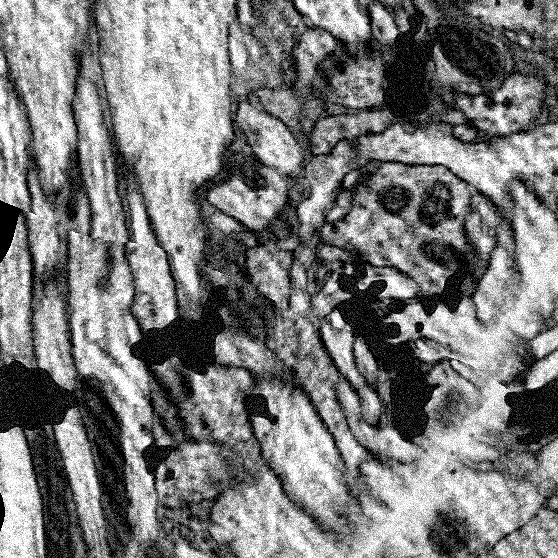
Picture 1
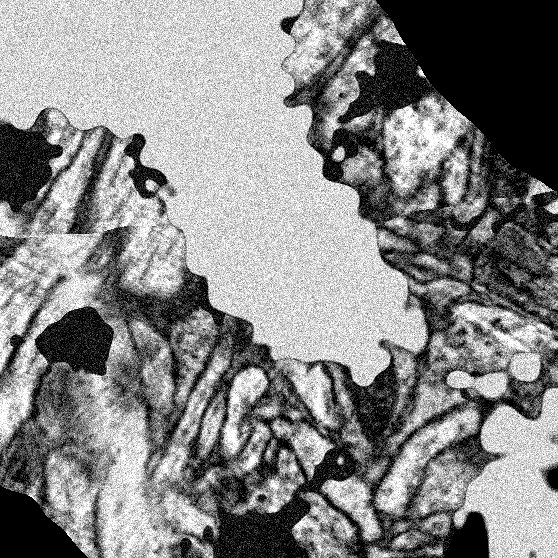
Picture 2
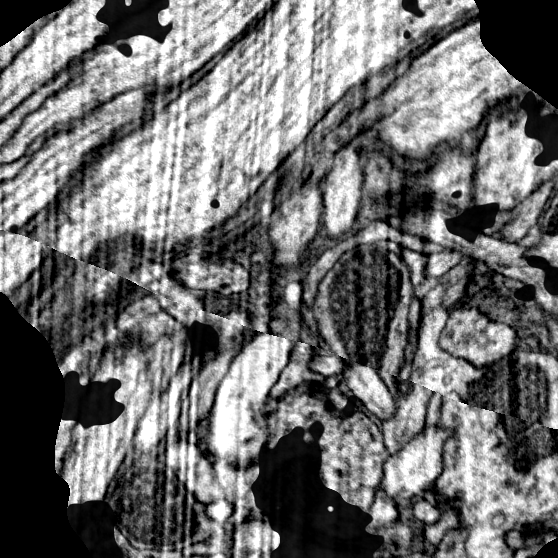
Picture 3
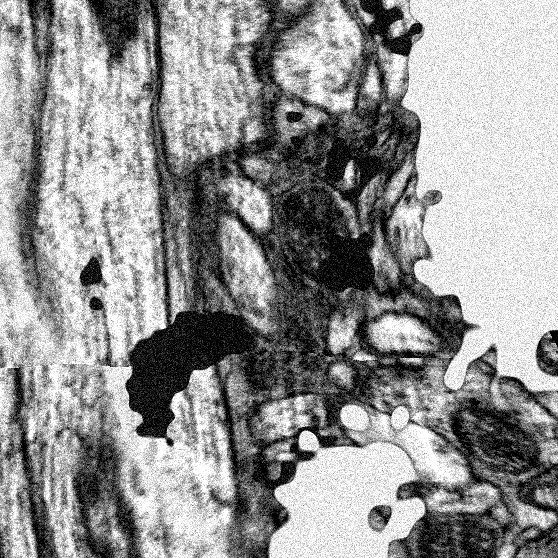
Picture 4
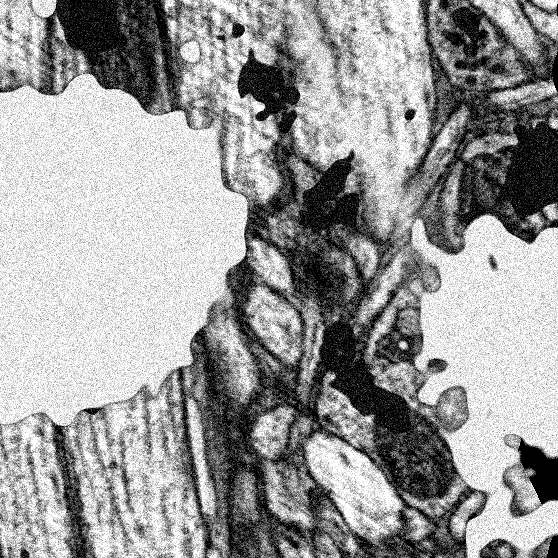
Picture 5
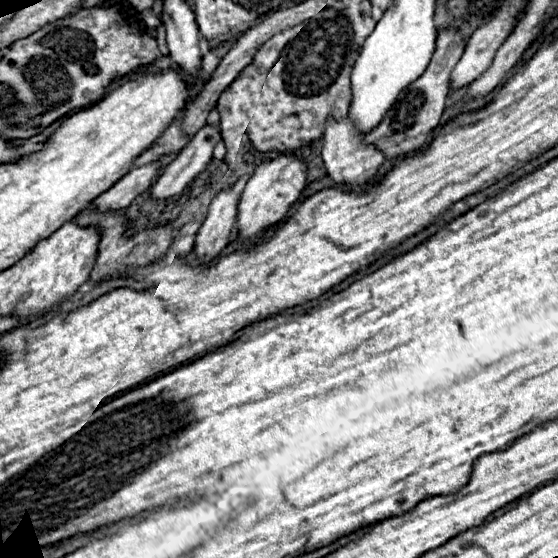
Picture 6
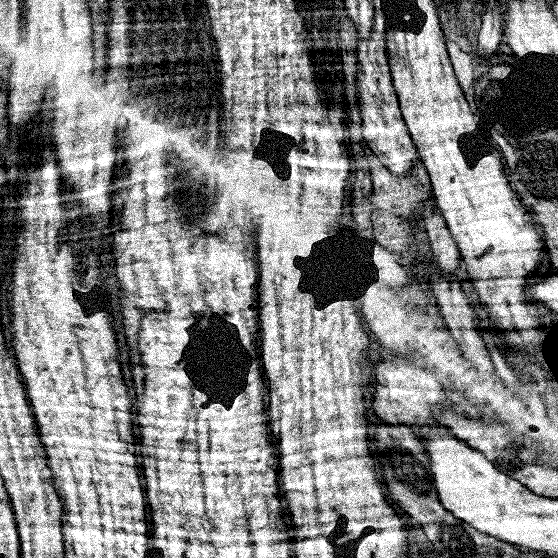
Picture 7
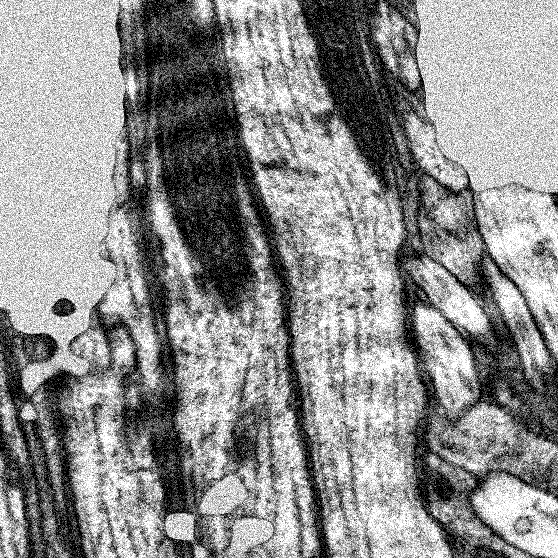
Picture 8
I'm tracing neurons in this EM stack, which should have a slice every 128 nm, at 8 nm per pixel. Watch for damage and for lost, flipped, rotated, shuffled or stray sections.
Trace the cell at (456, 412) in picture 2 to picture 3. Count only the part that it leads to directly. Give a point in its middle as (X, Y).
(411, 469)

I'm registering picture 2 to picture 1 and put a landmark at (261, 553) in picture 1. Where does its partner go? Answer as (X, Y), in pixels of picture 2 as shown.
(53, 513)

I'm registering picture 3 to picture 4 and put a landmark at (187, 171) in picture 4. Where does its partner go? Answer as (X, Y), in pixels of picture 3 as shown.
(332, 150)

